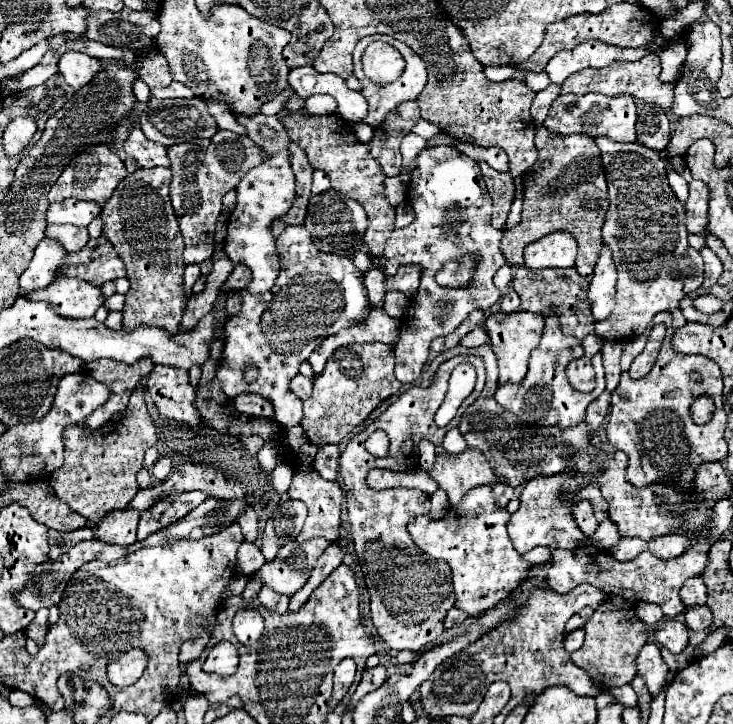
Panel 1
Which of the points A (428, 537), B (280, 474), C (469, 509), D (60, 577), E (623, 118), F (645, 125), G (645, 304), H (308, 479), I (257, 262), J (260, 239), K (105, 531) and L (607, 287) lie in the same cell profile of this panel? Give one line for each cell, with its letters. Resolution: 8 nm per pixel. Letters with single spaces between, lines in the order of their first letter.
A C
B
D
E
F
G
H
I J
K
L

